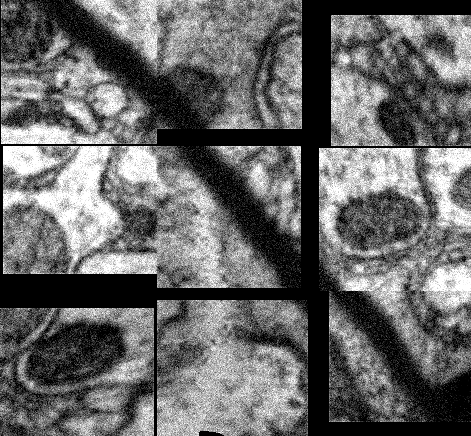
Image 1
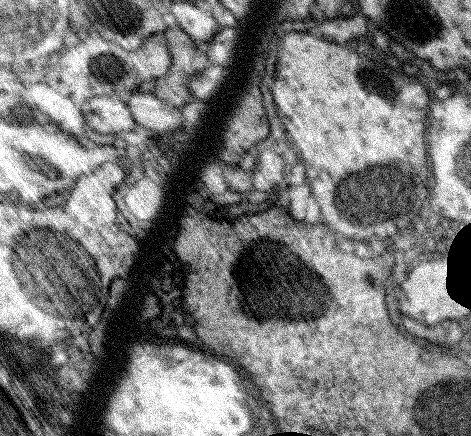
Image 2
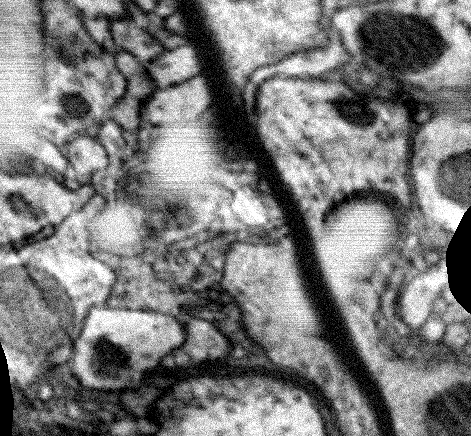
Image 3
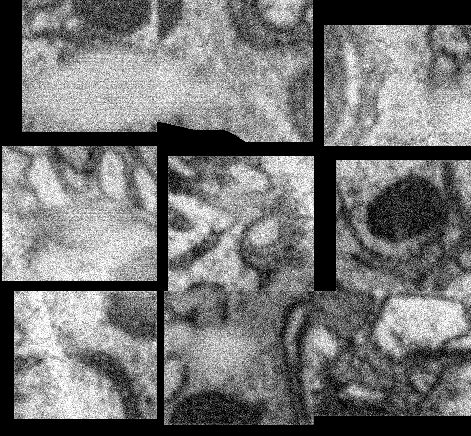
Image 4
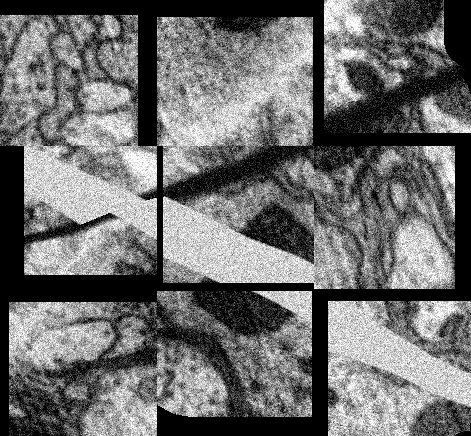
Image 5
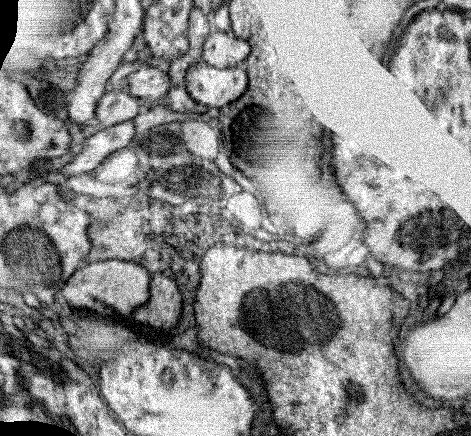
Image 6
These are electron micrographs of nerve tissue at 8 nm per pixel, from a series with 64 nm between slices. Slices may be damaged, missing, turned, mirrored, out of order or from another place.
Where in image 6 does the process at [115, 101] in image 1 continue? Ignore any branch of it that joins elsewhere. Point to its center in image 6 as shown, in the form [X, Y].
[117, 108]

